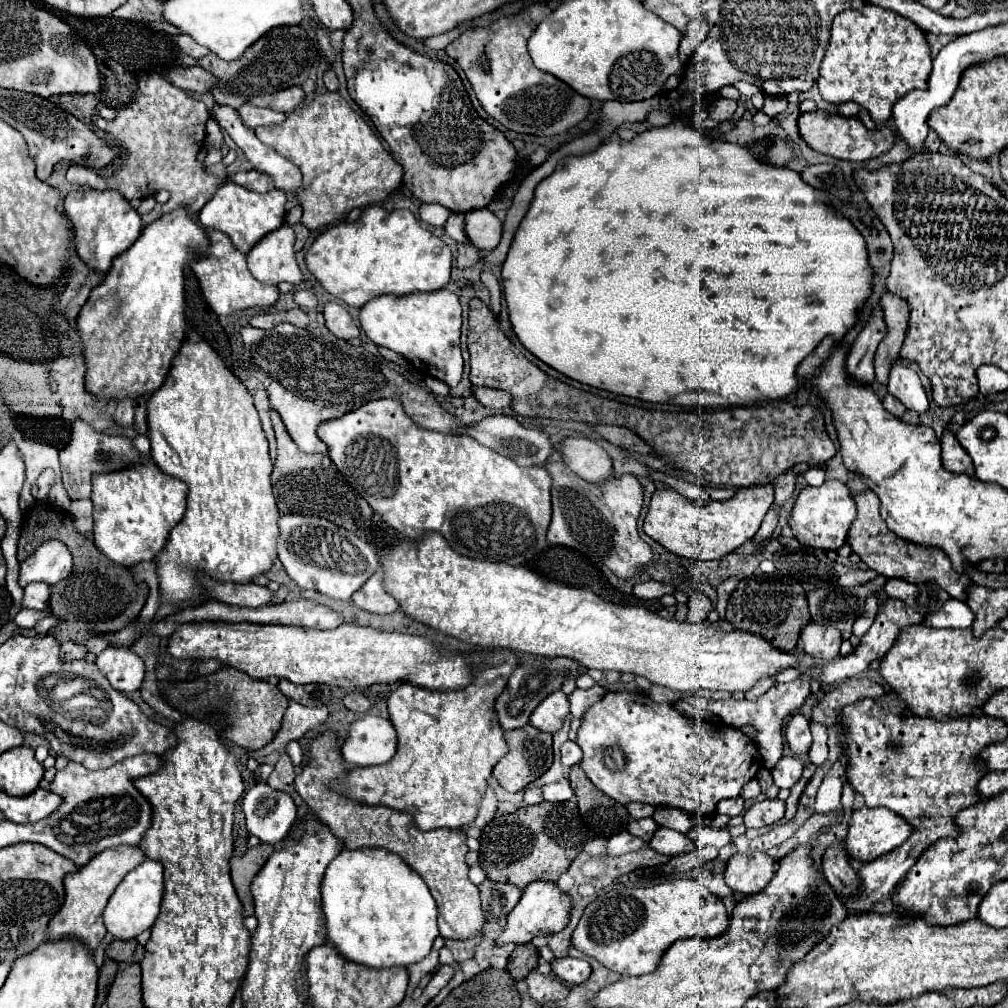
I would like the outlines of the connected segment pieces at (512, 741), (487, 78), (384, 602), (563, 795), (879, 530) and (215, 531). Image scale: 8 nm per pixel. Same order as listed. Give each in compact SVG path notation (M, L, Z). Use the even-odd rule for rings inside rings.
M524 726L520 730L510 730L504 732L504 738L510 746L510 752L500 758L500 762L494 766L492 776L500 782L500 786L504 786L508 792L518 792L522 788L526 788L530 782L534 782L540 774L544 774L550 764L552 764L552 734L548 732L540 732L534 726Z
M532 4L526 10L504 16L486 28L476 28L462 32L452 44L446 46L446 54L458 62L464 70L472 90L494 120L498 120L508 130L534 136L554 136L566 132L588 116L590 100L574 92L568 84L538 70L528 54L526 42L540 24L550 14L546 4Z
M382 570L374 572L366 584L356 592L352 594L352 604L360 610L366 610L366 612L374 612L374 614L392 614L394 610L398 610L398 602L388 596L388 592L384 592L384 586L382 586Z
M568 780L548 784L548 786L542 788L542 792L544 792L544 800L548 800L548 802L566 802L566 800L570 800L574 796Z
M872 490L856 492L856 494L852 494L852 498L858 506L858 514L856 514L856 520L852 522L852 526L848 530L846 542L850 544L852 552L856 552L862 562L866 562L868 568L876 570L884 578L904 578L908 582L928 582L928 580L932 580L932 582L938 582L952 598L964 600L962 590L966 592L968 586L972 584L972 580L966 574L958 574L952 568L944 550L914 544L914 542L908 542L908 540L898 538L896 534L888 532L888 526L884 524L884 520L880 520L878 500L876 500L876 494Z
M184 340L180 352L174 356L164 386L160 386L146 406L150 456L158 468L188 484L188 510L180 524L170 532L166 548L160 550L158 580L162 602L182 604L192 600L212 600L200 588L196 574L212 576L220 582L252 582L254 576L264 574L276 558L278 536L278 506L272 496L268 456L268 440L262 432L254 400L246 386L226 368L224 360L212 350L206 340Z

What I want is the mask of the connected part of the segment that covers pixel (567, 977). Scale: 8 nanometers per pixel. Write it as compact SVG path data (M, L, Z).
M572 956L554 958L550 962L550 966L552 966L552 974L556 978L560 978L564 982L570 982L570 984L582 984L592 974L592 968L590 968L590 964L586 960L572 958Z

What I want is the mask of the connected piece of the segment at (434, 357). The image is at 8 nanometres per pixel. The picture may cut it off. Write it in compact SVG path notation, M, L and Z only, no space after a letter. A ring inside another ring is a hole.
M446 288L436 292L412 292L406 296L386 294L370 300L360 310L360 328L376 344L402 354L416 372L432 376L454 388L462 378L460 354L462 310L458 296Z

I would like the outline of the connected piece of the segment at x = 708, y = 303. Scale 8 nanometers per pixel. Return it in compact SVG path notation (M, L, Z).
M672 122L636 134L628 142L610 140L590 154L568 156L558 162L556 170L534 190L534 200L514 234L502 266L508 318L522 346L572 380L646 402L690 408L742 406L798 392L796 366L824 336L832 334L834 340L840 340L846 330L856 324L856 310L870 294L872 268L866 256L866 242L850 220L830 204L810 200L810 188L800 180L798 172L754 159L746 149L707 138L682 122Z

